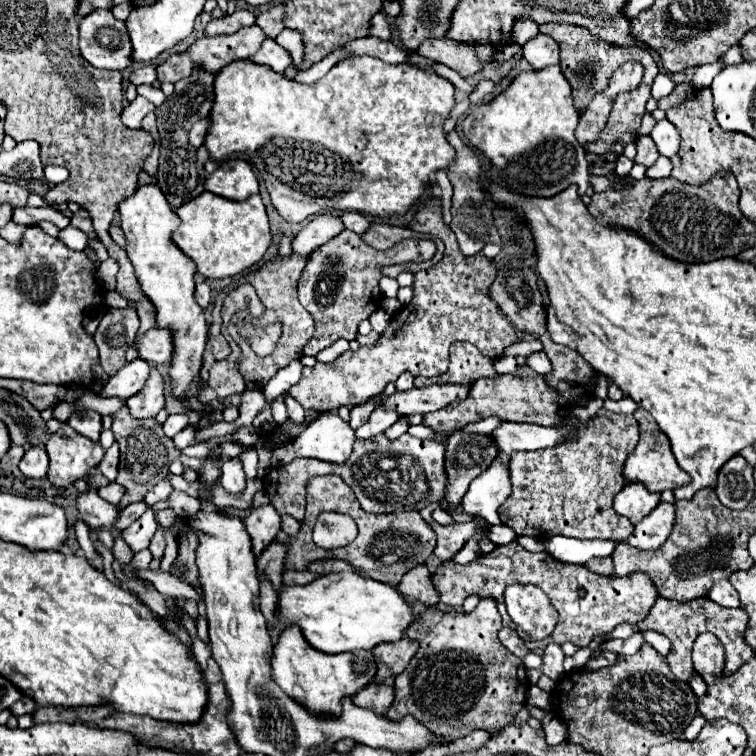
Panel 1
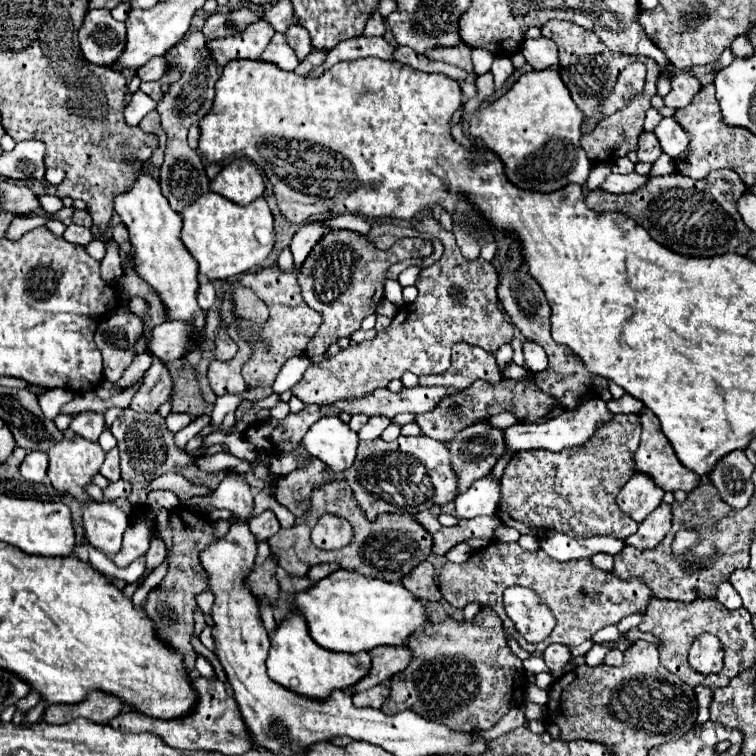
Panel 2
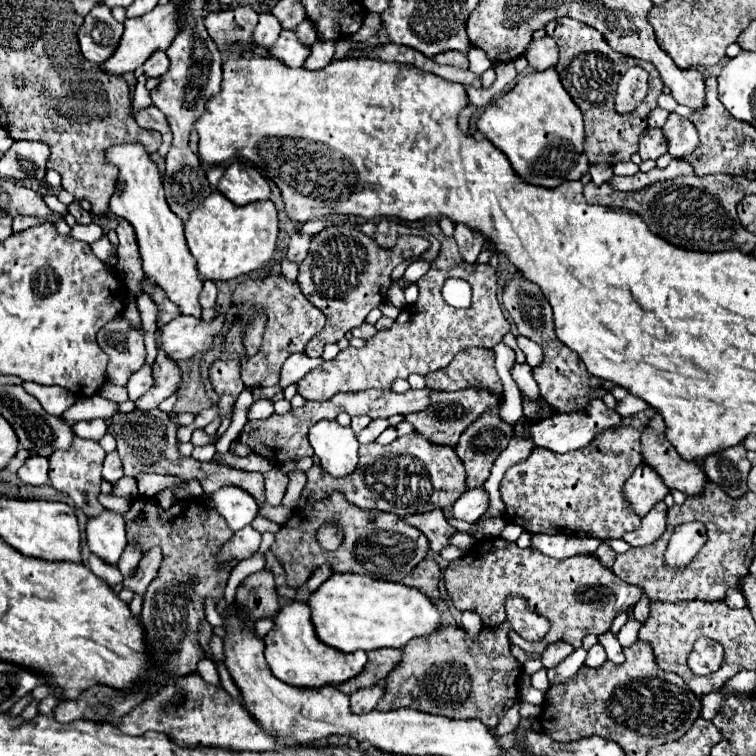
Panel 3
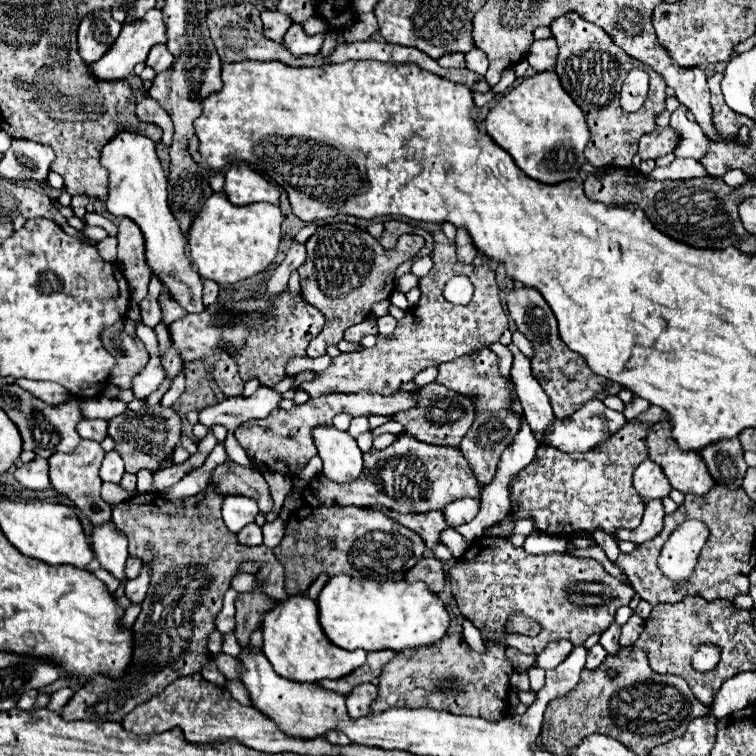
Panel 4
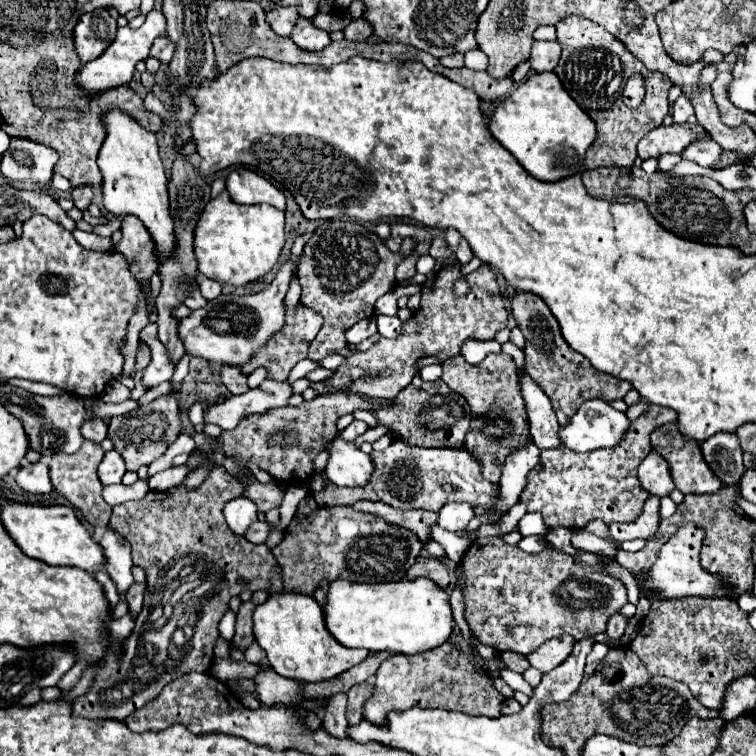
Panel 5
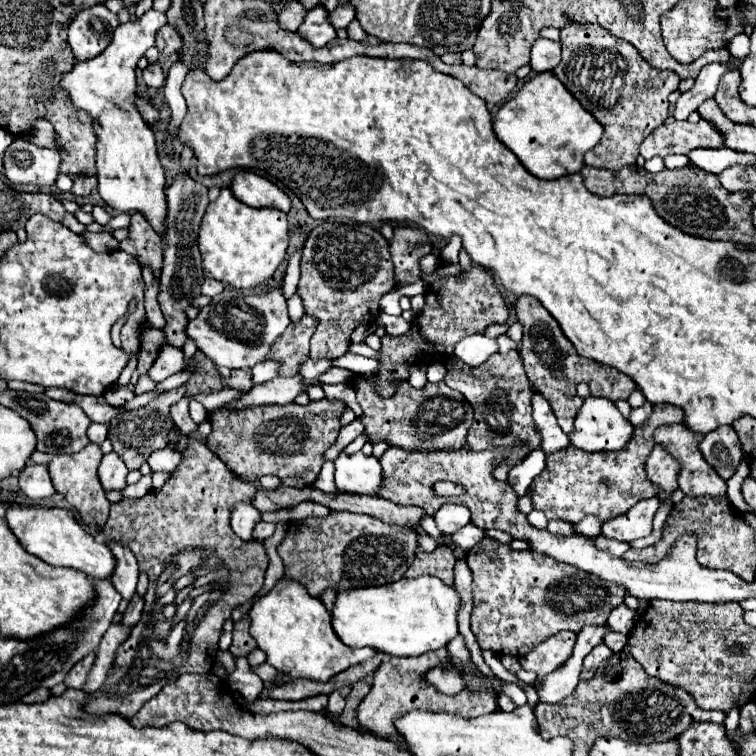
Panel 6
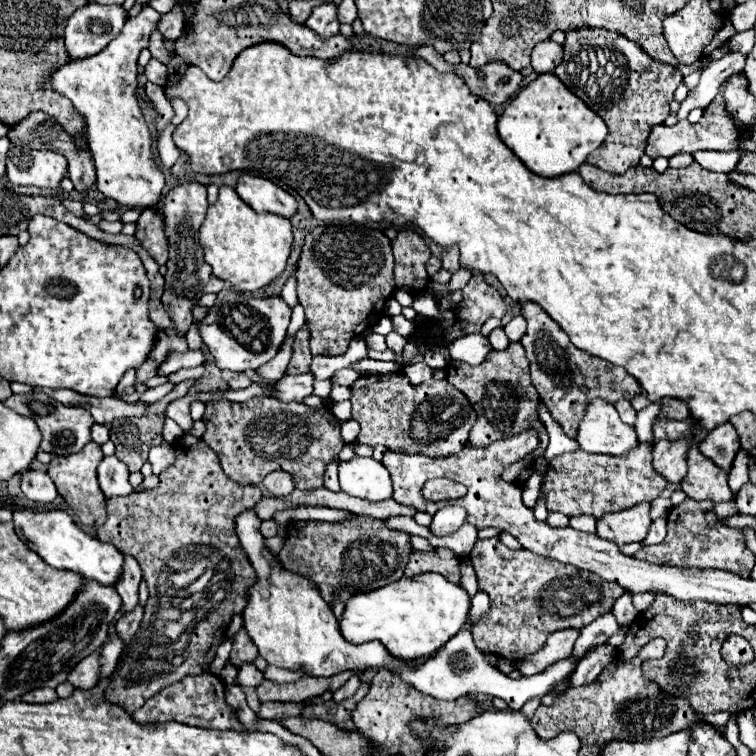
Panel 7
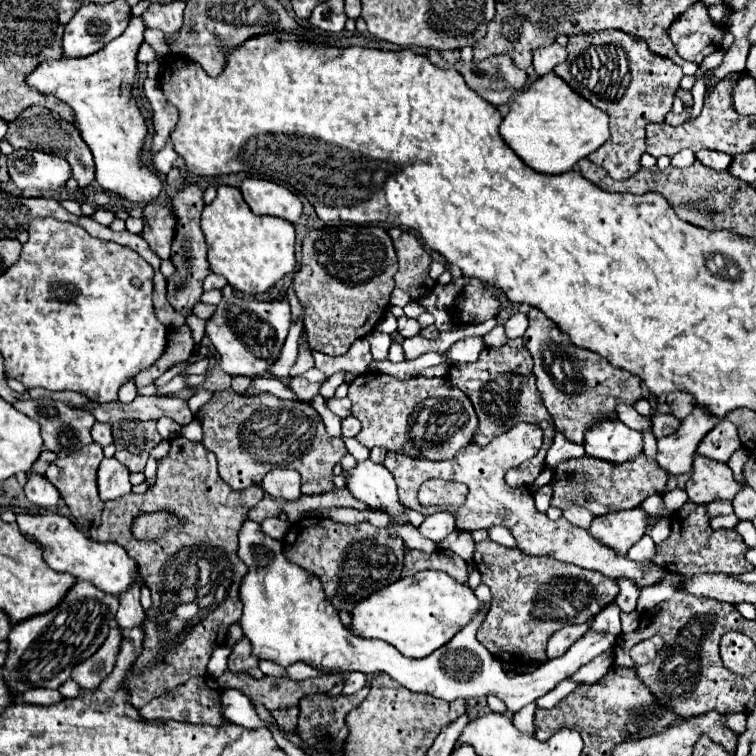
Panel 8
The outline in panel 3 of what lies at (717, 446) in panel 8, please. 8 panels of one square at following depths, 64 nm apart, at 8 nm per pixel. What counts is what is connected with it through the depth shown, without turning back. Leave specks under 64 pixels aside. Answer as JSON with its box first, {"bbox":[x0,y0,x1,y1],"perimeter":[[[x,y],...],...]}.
{"bbox":[704,444,750,498],"perimeter":[[[742,444],[728,446],[724,450],[718,450],[704,458],[704,472],[706,476],[720,484],[728,496],[738,498],[748,492],[746,476],[750,472],[750,462],[746,458],[746,450]]]}

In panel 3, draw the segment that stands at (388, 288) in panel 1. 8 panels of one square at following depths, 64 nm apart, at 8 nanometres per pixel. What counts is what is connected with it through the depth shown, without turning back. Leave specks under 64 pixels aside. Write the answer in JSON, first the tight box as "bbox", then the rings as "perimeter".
{"bbox":[388,284,406,308],"perimeter":[[[392,284],[392,288],[388,290],[388,300],[396,306],[396,308],[404,308],[406,306],[406,300],[404,300],[404,292],[400,286]]]}

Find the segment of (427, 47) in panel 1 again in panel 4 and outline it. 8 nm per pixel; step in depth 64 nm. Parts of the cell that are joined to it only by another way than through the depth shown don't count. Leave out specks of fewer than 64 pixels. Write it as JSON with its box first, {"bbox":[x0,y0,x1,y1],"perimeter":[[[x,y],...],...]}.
{"bbox":[438,54,466,68],"perimeter":[[[448,54],[448,56],[442,56],[438,64],[442,68],[464,68],[466,60],[464,60],[464,54]]]}

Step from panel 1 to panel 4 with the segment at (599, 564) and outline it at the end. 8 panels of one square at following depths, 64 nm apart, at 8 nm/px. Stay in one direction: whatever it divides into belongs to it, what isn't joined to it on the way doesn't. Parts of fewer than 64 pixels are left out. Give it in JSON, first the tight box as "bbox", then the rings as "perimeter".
{"bbox":[592,528,620,562],"perimeter":[[[596,528],[596,532],[594,532],[592,536],[594,536],[594,540],[598,542],[598,546],[602,546],[602,548],[604,548],[606,556],[614,562],[614,560],[616,560],[616,556],[620,554],[620,550],[618,550],[618,540],[616,540],[614,536],[610,536],[610,534],[602,532],[602,528]]]}

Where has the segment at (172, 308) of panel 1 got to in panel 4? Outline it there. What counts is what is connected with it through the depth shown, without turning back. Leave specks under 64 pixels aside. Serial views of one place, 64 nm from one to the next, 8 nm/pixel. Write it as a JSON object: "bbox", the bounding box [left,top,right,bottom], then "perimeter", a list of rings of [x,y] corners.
{"bbox":[100,128,202,312],"perimeter":[[[120,128],[102,148],[100,164],[108,170],[108,212],[114,216],[128,216],[140,226],[146,240],[146,260],[152,272],[166,284],[172,298],[180,302],[182,308],[188,312],[202,312],[202,278],[196,272],[182,272],[182,258],[188,258],[184,252],[186,240],[168,206],[168,182],[156,154],[156,142],[140,132]]]}

